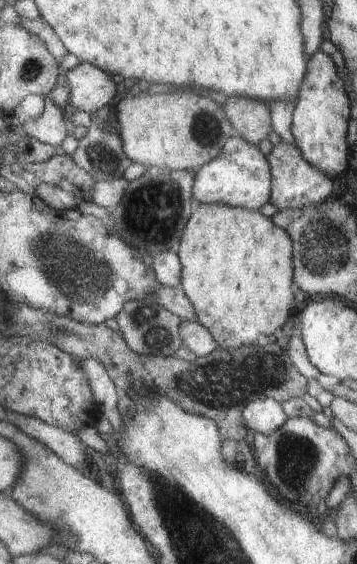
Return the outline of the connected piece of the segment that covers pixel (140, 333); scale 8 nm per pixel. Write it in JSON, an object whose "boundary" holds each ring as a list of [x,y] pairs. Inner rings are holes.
{"boundary":[[[147,295],[139,299],[128,300],[123,304],[115,320],[119,325],[119,333],[123,340],[135,354],[162,357],[175,354],[175,351],[182,345],[179,332],[182,318],[159,305],[154,296]]]}

